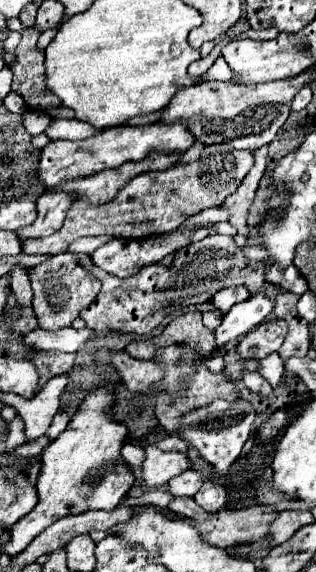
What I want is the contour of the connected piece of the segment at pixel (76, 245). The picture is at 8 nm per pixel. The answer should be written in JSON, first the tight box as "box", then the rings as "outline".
{"box":[67,236,111,254],"outline":[[[95,236],[95,238],[79,238],[79,240],[75,240],[67,250],[71,253],[75,254],[93,254],[93,250],[99,246],[99,244],[103,244],[103,242],[107,242],[107,240],[111,240],[109,236]]]}

